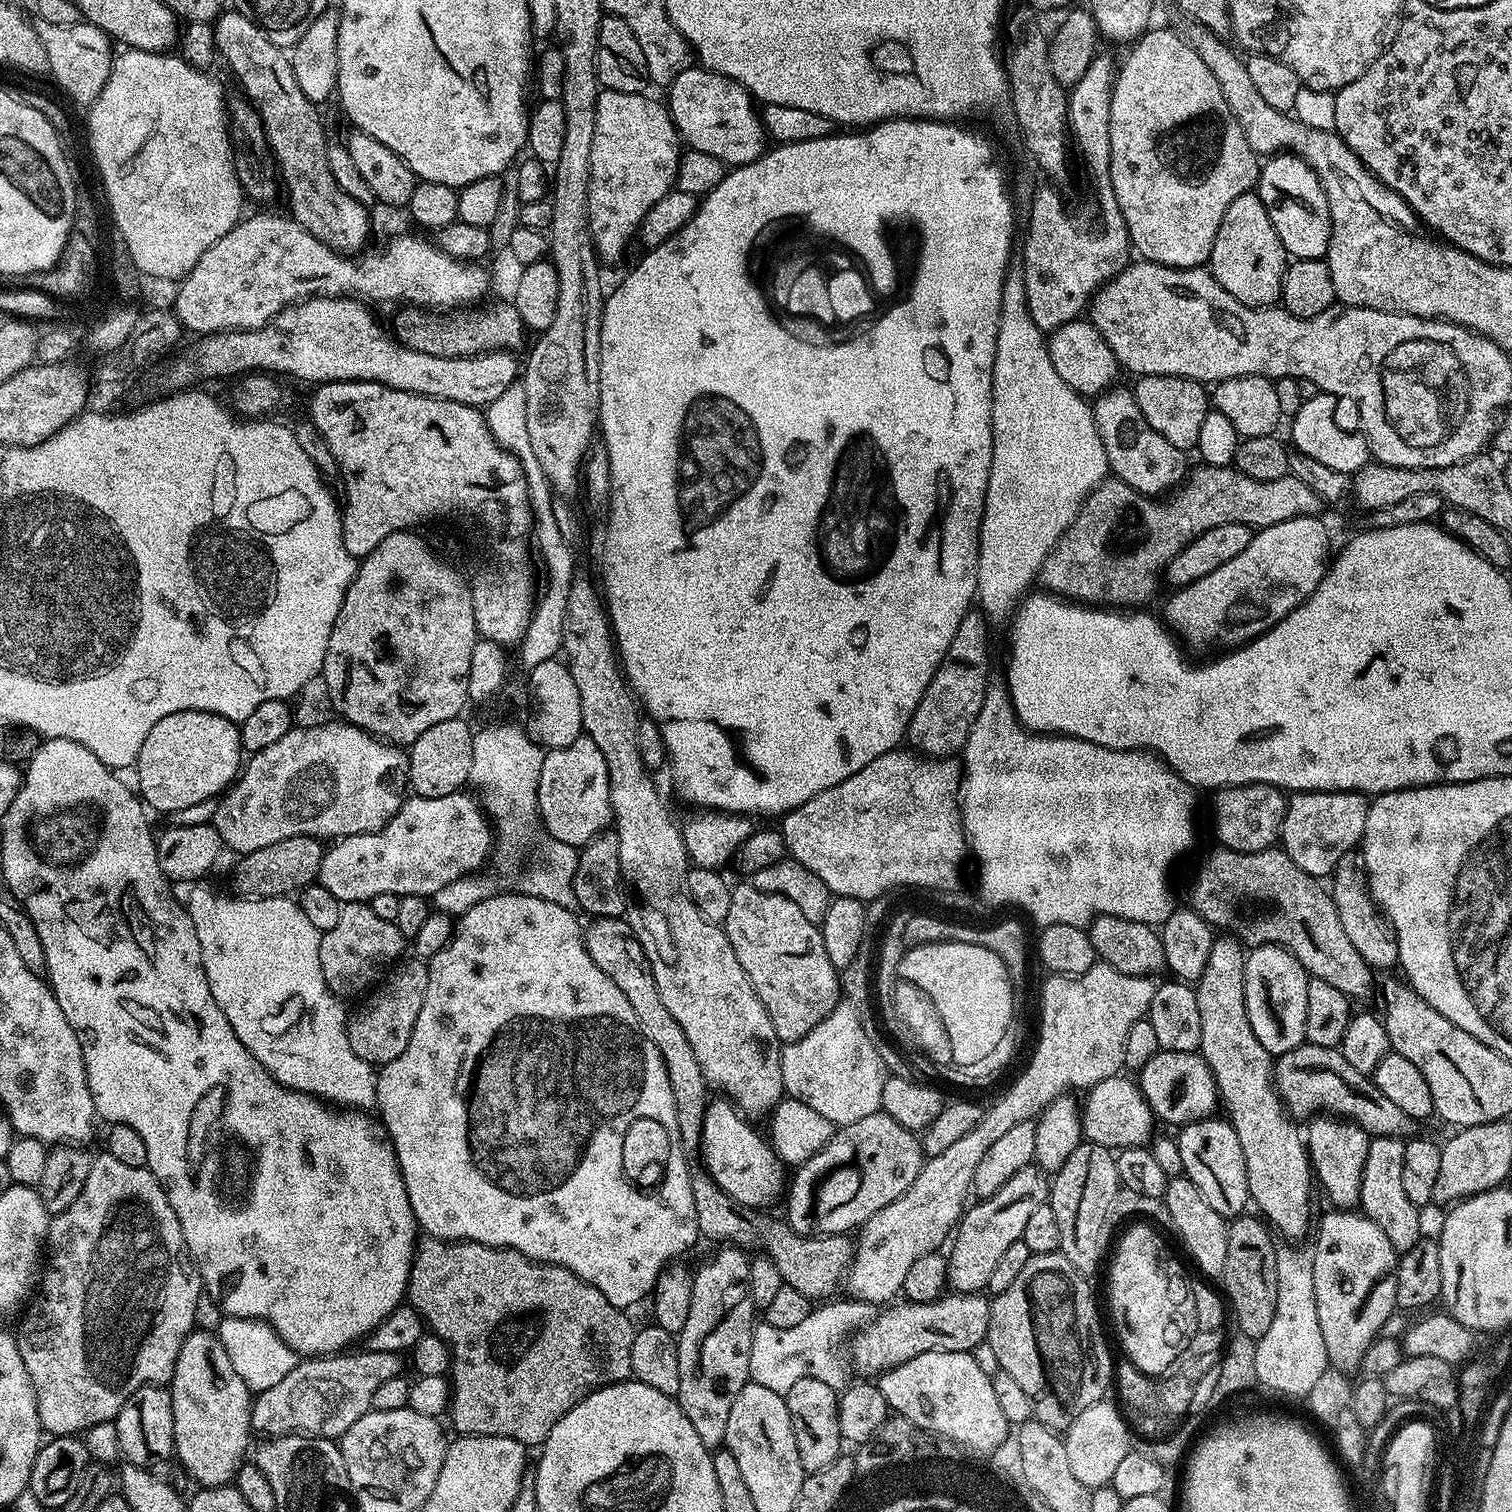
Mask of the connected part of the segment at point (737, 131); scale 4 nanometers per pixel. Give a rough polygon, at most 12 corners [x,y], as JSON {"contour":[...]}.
{"contour":[[703,66],[667,85],[691,151],[725,166],[766,151],[752,93]]}

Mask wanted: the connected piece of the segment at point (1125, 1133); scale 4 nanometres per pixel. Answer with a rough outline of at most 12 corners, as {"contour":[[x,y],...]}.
{"contour":[[1111,1076],[1082,1100],[1085,1141],[1149,1143],[1152,1108],[1135,1079]]}

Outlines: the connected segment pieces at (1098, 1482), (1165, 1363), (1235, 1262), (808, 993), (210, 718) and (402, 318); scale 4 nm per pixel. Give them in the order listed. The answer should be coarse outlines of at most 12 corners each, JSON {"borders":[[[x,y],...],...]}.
{"borders":[[[1115,1403],[1086,1406],[1062,1436],[1074,1478],[1111,1485],[1130,1450]],[[1138,1222],[1108,1268],[1123,1355],[1159,1377],[1197,1331],[1160,1269],[1155,1227]],[[1259,1215],[1229,1223],[1222,1292],[1257,1341],[1278,1310],[1278,1245]],[[750,882],[722,923],[776,1039],[842,1000],[818,925]],[[159,720],[134,765],[165,814],[219,797],[241,771],[237,721]],[[515,303],[404,306],[391,331],[431,356],[523,346]]]}

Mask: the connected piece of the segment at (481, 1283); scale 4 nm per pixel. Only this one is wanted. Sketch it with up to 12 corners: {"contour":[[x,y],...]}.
{"contour":[[419,1241],[466,1436],[543,1445],[637,1329],[557,1264]]}

